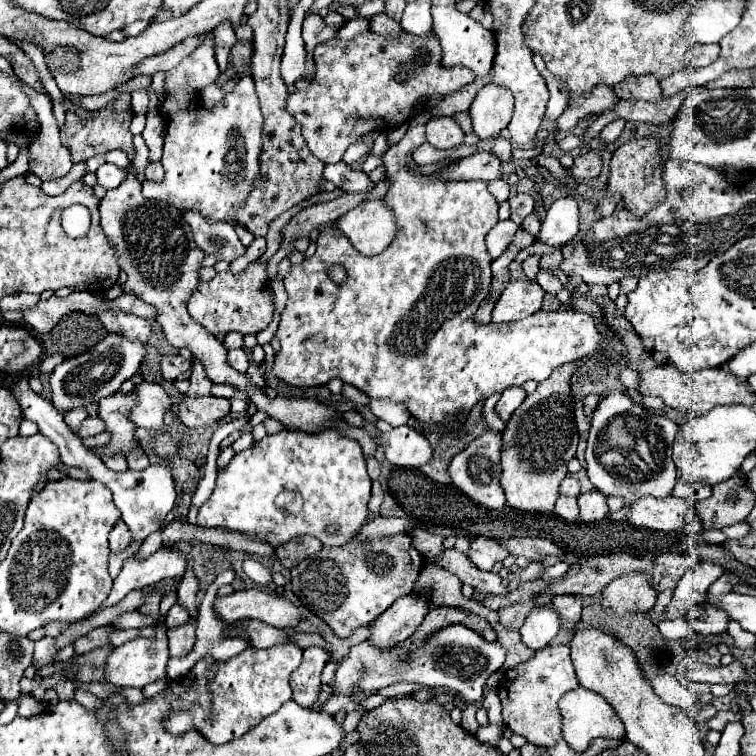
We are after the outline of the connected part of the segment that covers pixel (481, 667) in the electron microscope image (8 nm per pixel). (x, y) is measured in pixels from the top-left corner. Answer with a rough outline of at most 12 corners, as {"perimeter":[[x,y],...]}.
{"perimeter":[[465,626],[411,650],[361,642],[333,690],[445,686],[471,704],[507,652]]}

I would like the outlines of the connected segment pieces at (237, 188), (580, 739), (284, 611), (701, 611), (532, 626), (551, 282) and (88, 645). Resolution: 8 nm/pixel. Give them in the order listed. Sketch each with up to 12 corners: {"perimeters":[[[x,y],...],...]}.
{"perimeters":[[[251,78],[169,116],[147,200],[235,220],[259,170]],[[597,692],[561,700],[563,736],[575,750],[623,738],[625,726]],[[261,590],[217,598],[227,622],[261,620],[295,628],[303,620],[289,600]],[[711,606],[687,614],[695,636],[727,630],[729,616]],[[535,606],[519,628],[533,650],[551,644],[561,626],[553,608]],[[545,272],[537,274],[539,284],[547,294],[559,294],[563,284],[559,278]],[[107,628],[77,638],[73,642],[75,654],[85,654],[109,642]]]}

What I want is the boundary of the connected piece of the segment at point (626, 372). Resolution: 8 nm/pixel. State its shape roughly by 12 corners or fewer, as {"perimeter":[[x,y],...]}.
{"perimeter":[[623,368],[619,378],[627,390],[637,391],[637,372]]}

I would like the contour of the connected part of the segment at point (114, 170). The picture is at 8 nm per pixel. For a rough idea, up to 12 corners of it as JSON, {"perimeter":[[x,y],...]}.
{"perimeter":[[103,164],[97,184],[107,190],[117,188],[127,172],[113,164]]}

